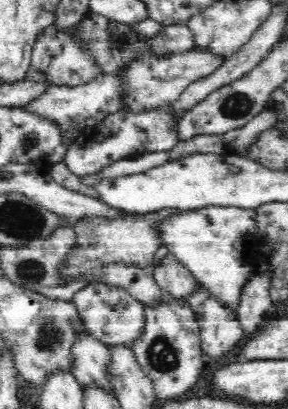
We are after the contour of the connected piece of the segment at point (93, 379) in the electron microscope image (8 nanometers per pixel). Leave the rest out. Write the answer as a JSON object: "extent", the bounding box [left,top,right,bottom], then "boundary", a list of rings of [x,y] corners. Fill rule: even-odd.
{"extent":[71,324,112,393],"boundary":[[[85,324],[79,339],[71,347],[74,363],[71,365],[71,374],[83,389],[98,385],[100,389],[112,393],[111,382],[107,376],[107,367],[111,363],[109,347],[97,341],[88,331]]]}

